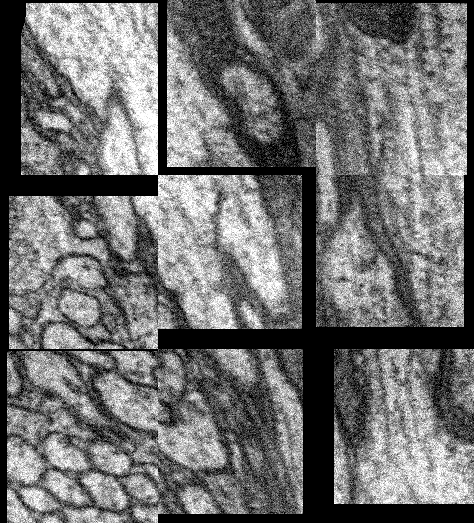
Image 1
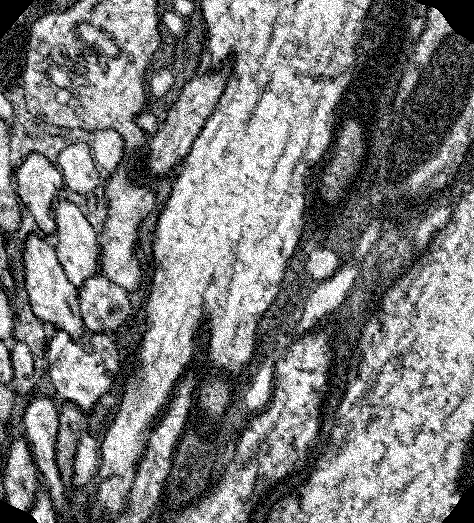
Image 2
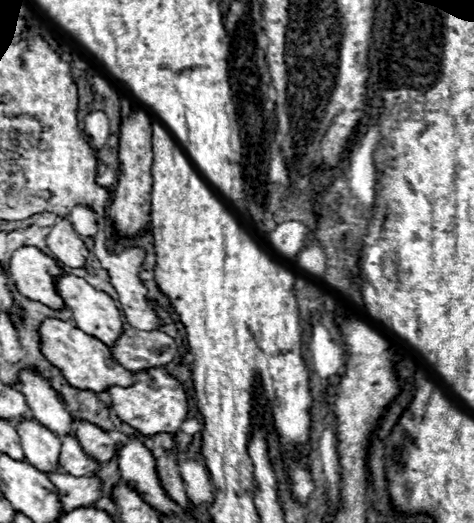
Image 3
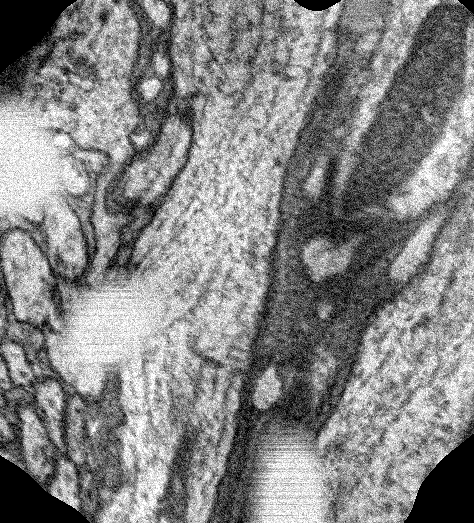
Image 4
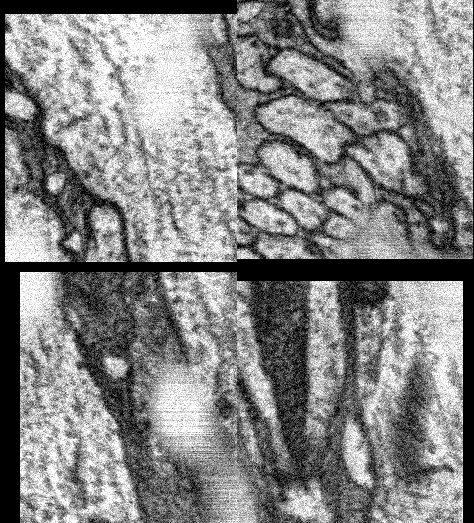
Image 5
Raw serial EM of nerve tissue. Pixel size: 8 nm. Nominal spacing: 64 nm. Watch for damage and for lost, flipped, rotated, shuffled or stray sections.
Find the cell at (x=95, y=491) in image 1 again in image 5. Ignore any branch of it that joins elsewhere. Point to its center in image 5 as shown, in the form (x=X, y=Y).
(x=311, y=214)

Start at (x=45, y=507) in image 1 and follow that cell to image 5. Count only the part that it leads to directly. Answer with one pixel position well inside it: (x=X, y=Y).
(x=240, y=234)

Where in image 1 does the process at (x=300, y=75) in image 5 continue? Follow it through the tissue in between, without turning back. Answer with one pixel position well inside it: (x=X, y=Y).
(x=136, y=361)

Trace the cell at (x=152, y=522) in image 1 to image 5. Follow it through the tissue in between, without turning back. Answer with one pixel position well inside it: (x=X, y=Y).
(x=335, y=253)

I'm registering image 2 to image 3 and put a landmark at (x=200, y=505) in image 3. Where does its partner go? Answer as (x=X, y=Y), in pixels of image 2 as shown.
(x=73, y=480)

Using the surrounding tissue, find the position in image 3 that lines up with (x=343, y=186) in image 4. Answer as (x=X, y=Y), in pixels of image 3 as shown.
(x=284, y=167)

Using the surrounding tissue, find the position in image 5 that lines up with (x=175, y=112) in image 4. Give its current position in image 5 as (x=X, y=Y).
(x=92, y=190)

